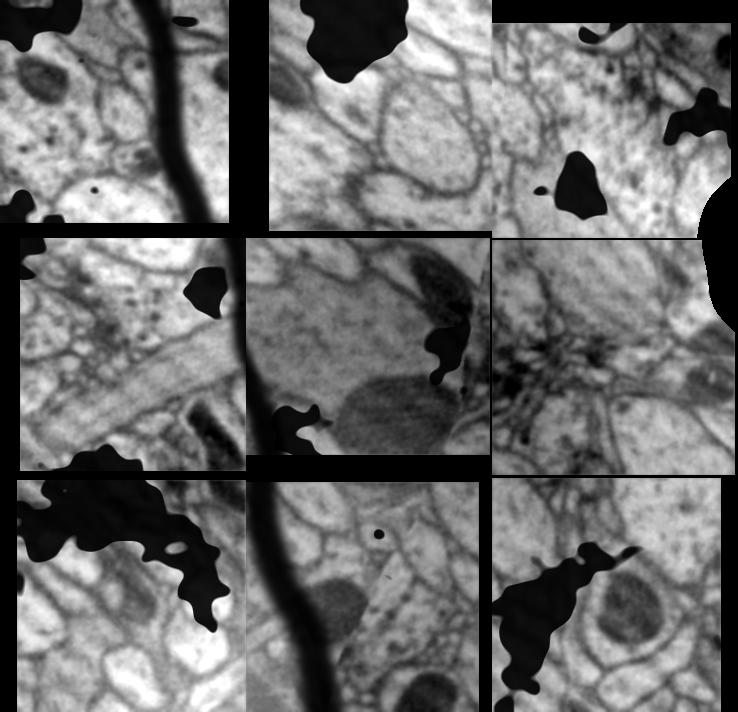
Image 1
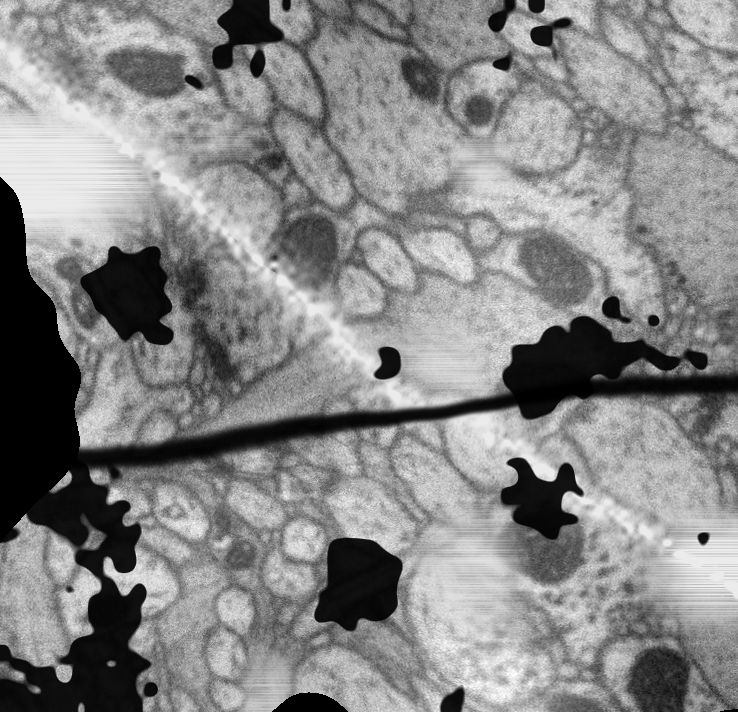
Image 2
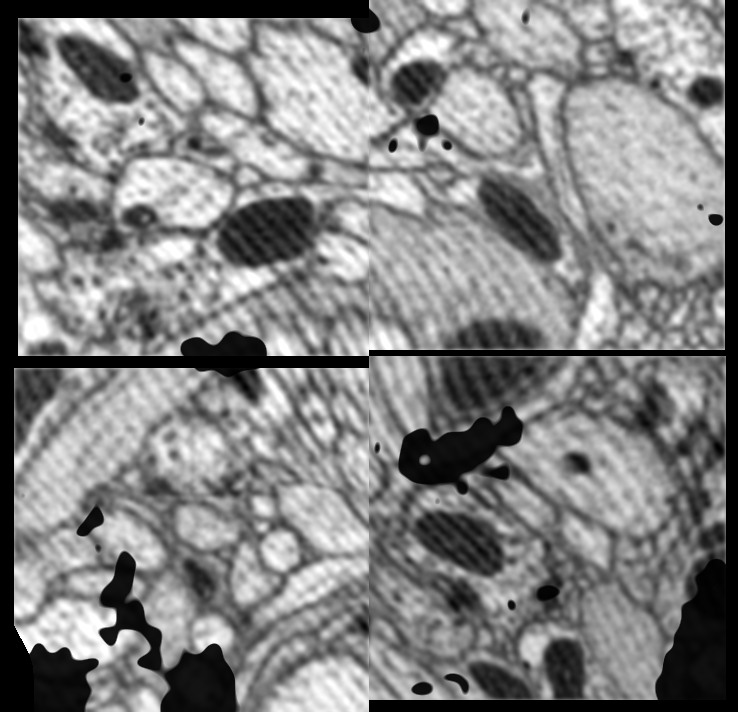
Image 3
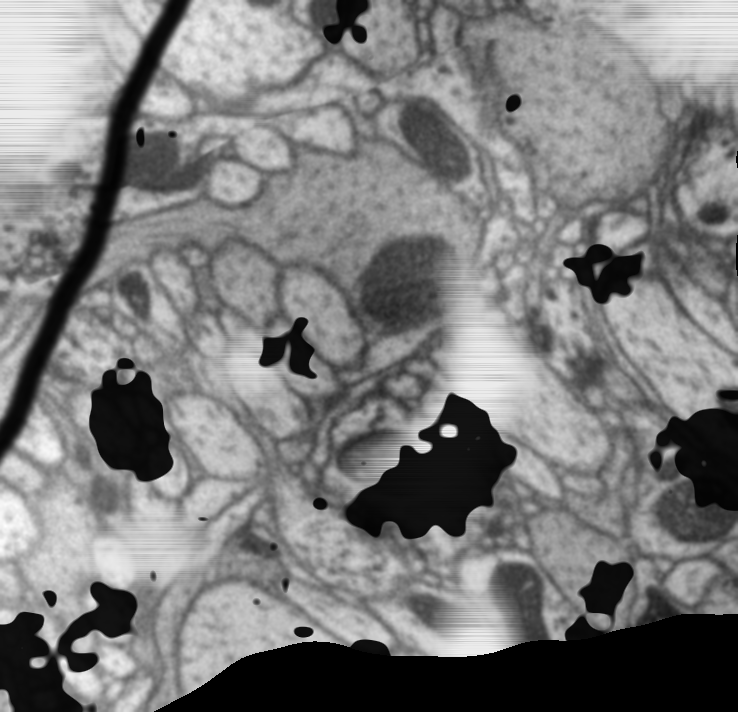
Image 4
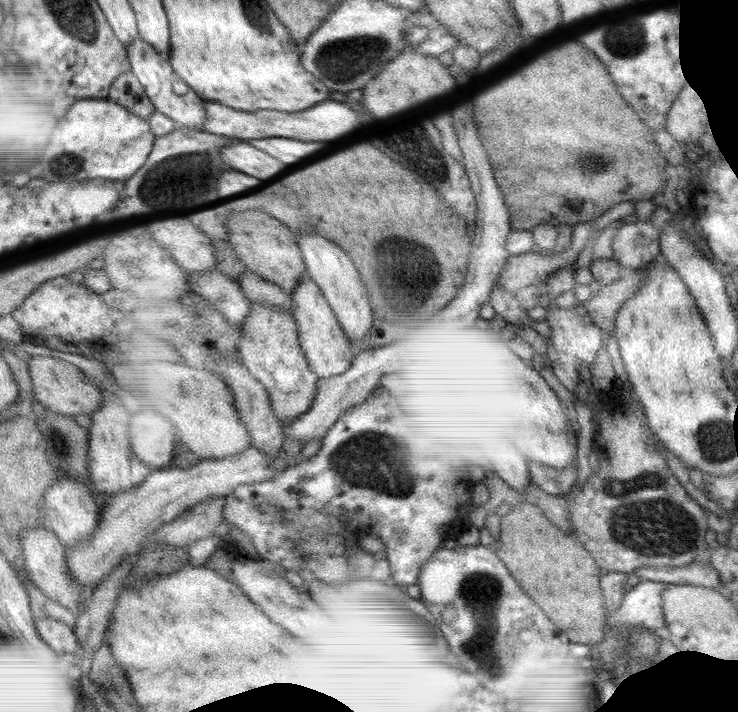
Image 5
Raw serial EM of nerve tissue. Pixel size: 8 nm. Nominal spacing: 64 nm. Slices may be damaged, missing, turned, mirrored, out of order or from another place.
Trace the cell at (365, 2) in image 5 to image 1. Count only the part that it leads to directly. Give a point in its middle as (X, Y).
(348, 91)

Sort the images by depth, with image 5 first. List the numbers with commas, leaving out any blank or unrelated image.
5, 3, 4, 2, 1

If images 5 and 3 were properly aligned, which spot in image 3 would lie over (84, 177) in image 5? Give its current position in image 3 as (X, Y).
(161, 227)

